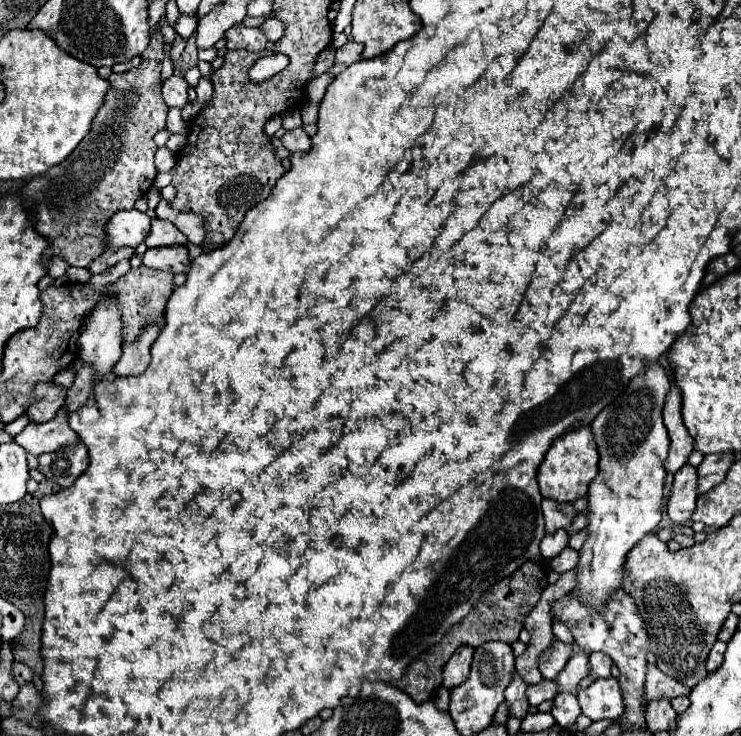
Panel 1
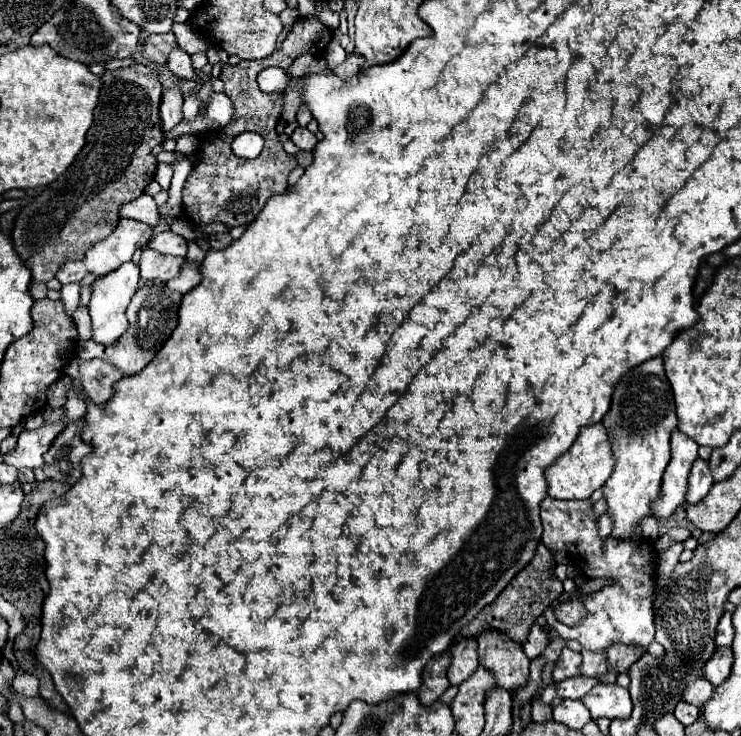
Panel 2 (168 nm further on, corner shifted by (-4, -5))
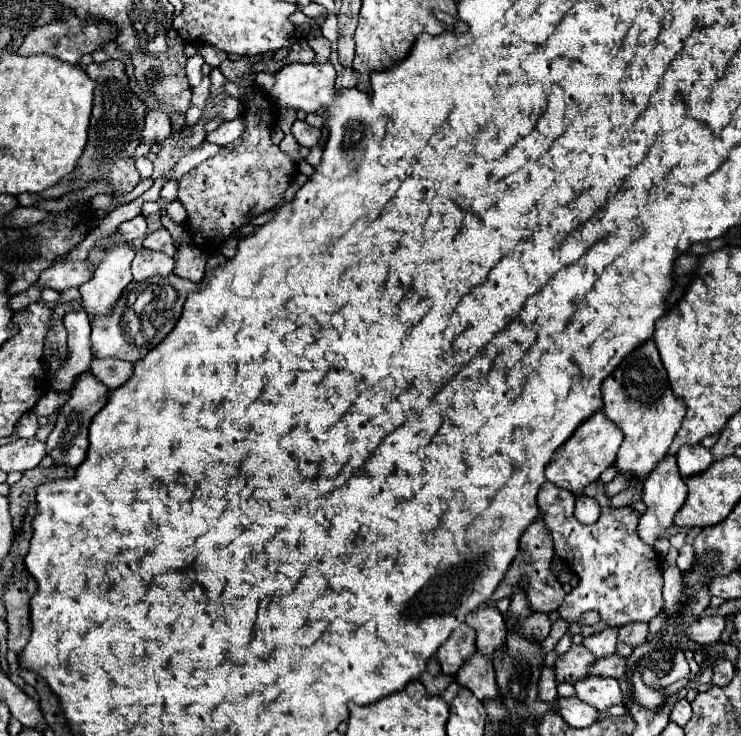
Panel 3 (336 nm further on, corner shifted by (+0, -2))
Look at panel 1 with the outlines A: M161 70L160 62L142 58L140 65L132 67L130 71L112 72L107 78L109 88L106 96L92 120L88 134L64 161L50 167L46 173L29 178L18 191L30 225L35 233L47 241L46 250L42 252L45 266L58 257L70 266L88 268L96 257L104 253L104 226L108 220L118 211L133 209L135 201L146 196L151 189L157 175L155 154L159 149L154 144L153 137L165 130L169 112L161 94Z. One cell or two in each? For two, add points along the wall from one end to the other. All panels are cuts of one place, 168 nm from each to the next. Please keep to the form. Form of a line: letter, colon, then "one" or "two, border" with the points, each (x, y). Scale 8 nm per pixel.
A: one

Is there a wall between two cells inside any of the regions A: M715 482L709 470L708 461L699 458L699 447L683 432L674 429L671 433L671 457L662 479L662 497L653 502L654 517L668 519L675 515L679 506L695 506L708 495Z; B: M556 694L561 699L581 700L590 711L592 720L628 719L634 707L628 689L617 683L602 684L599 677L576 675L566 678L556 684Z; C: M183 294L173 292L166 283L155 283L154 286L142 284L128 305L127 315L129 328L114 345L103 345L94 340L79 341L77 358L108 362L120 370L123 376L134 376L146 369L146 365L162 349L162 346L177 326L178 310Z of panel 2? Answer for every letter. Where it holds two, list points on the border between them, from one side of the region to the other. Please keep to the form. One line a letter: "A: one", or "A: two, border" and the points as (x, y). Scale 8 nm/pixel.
A: two, border (698, 458), (691, 464), (689, 469), (684, 505)
B: two, border (600, 682), (596, 683), (581, 699)
C: one

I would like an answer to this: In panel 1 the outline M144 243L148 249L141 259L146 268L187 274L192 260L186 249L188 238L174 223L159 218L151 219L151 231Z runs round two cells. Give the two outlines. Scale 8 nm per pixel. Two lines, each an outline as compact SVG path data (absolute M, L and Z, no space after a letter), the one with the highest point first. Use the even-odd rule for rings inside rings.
M156 218L151 219L151 231L144 243L148 248L158 248L186 246L189 242L174 223Z
M186 246L148 248L141 256L142 265L175 274L187 274L191 266Z

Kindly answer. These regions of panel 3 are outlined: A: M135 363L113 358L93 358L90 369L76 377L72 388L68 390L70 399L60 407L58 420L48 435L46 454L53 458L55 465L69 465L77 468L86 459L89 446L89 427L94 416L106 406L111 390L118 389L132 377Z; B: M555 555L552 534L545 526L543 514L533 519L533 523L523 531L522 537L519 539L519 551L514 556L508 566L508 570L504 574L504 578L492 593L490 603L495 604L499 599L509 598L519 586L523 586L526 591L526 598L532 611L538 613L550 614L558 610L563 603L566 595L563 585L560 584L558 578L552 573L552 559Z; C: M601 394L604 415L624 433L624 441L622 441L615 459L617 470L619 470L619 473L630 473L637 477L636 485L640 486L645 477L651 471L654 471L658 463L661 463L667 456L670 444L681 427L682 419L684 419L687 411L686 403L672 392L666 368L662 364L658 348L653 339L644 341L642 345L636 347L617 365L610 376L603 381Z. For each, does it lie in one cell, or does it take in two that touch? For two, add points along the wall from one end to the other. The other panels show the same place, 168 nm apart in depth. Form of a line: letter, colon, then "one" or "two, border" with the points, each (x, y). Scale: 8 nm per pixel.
A: two, border (89, 369), (99, 380), (110, 390)
B: one
C: one

